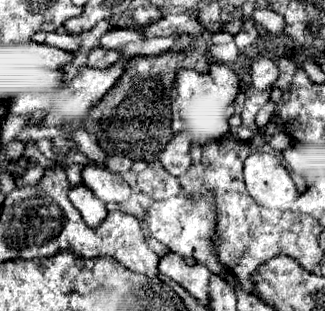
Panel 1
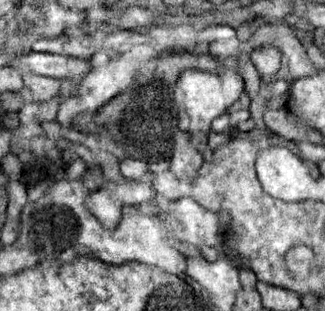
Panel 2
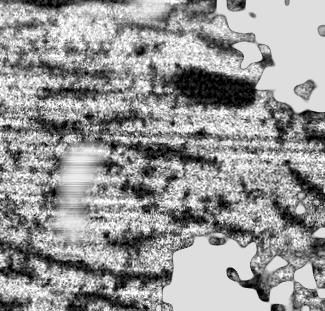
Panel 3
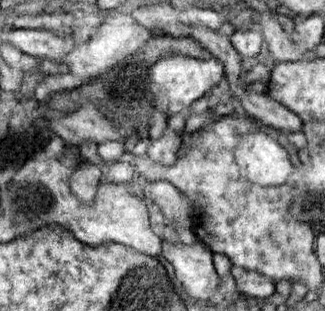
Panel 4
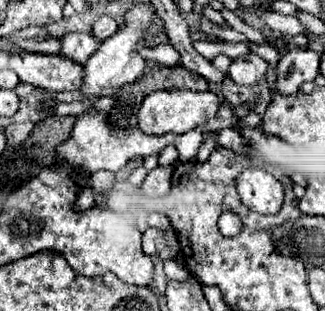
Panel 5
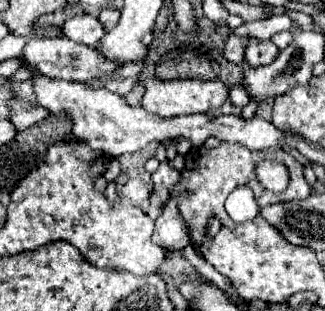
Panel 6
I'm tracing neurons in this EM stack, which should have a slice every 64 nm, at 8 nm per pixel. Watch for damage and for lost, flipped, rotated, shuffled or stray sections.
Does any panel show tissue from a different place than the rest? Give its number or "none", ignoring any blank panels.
3

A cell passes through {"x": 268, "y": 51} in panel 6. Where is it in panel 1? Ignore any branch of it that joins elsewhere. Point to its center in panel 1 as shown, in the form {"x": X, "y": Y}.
{"x": 265, "y": 72}

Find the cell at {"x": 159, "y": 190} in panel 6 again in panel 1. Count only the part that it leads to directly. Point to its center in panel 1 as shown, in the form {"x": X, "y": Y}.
{"x": 176, "y": 157}

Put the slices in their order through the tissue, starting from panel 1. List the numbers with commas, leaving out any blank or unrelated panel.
1, 2, 4, 5, 6

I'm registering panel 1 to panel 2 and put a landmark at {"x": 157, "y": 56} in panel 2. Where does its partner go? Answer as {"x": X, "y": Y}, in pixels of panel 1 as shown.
{"x": 155, "y": 55}

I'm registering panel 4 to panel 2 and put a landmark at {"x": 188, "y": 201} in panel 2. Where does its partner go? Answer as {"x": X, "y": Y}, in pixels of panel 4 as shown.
{"x": 165, "y": 182}

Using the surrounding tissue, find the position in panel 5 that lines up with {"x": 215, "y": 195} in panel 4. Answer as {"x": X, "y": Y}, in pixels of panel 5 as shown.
{"x": 208, "y": 226}

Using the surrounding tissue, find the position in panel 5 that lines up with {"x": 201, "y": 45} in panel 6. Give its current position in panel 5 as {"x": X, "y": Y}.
{"x": 193, "y": 60}

